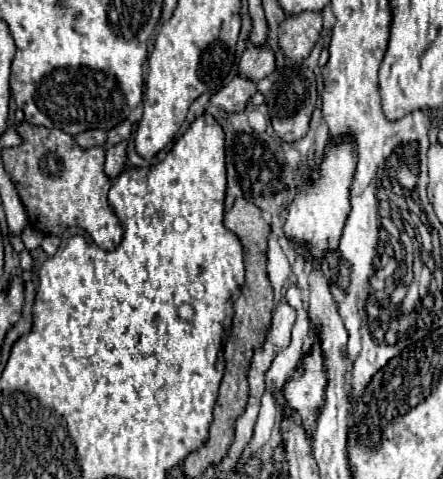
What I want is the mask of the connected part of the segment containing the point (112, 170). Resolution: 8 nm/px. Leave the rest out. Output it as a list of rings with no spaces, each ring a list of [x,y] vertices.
[[[121,141],[113,147],[107,149],[107,161],[105,161],[105,173],[109,179],[117,179],[119,173],[125,167],[125,159],[127,159],[127,143]]]

